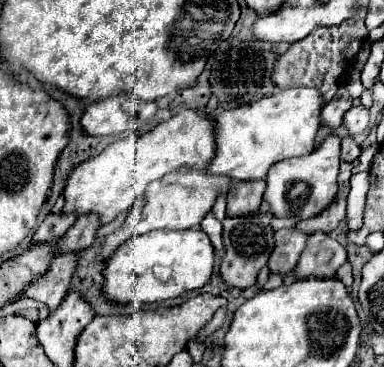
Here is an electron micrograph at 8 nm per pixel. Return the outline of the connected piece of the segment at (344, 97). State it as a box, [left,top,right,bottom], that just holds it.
[323,91,353,127]

